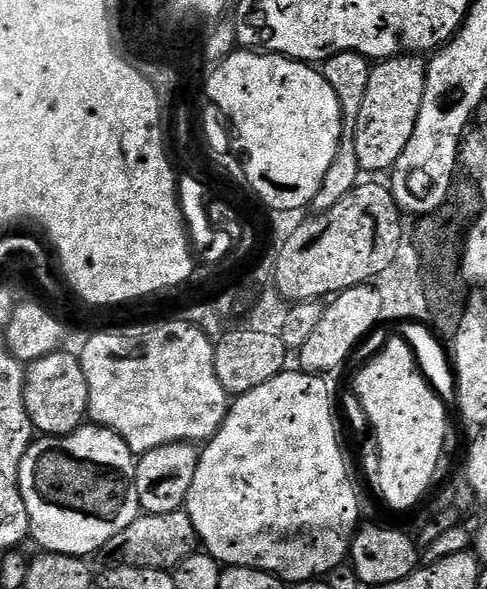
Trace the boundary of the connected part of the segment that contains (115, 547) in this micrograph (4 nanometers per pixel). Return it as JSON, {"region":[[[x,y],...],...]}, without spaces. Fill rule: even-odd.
{"region":[[[181,509],[170,513],[150,515],[142,513],[118,537],[110,537],[98,553],[99,558],[109,559],[112,565],[126,567],[149,567],[159,571],[171,572],[186,557],[197,554],[198,540],[194,521],[190,521],[187,510]]]}

